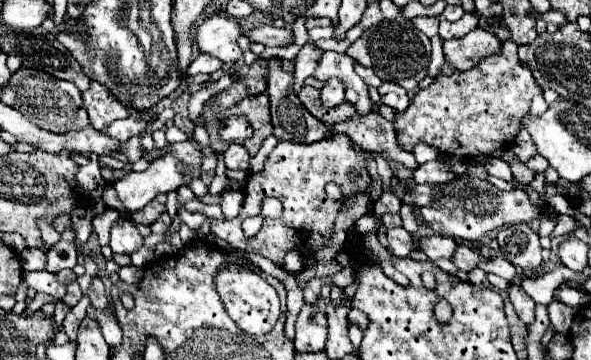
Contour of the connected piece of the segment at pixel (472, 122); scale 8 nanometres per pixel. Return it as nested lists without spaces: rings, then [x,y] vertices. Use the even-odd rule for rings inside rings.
[[[504,41],[502,53],[482,59],[474,69],[438,75],[428,89],[420,89],[408,109],[392,119],[398,145],[412,151],[414,143],[426,141],[460,161],[472,161],[478,153],[510,149],[518,135],[518,119],[530,109],[532,97],[542,93],[532,71],[520,65],[516,49],[514,41]]]

